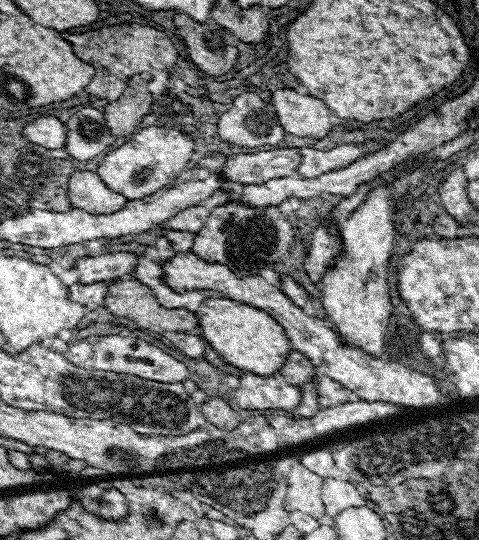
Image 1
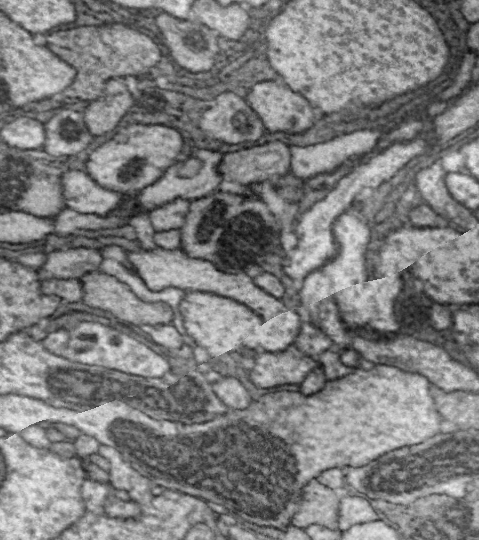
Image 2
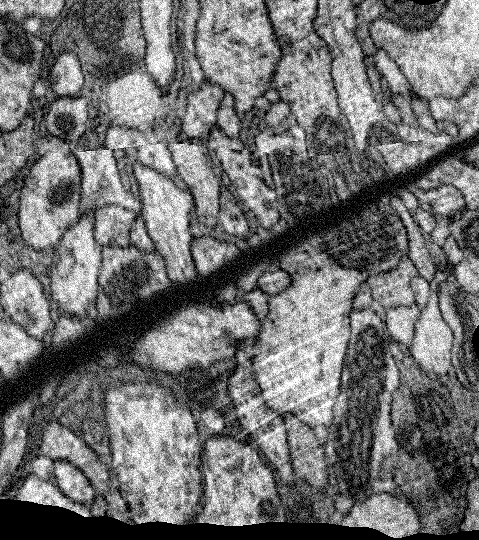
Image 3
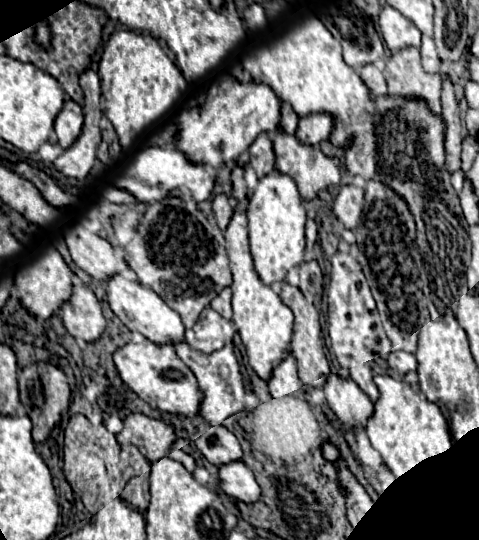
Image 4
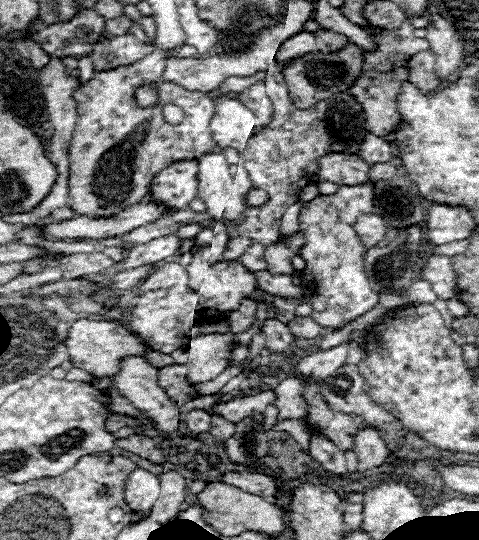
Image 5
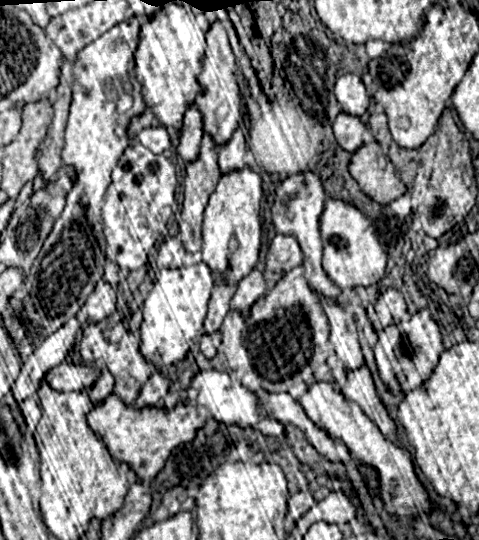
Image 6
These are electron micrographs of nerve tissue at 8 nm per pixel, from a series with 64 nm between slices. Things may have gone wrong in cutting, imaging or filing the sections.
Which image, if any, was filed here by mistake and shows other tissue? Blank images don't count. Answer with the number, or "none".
5

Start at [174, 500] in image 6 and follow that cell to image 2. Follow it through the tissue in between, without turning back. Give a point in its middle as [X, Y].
[441, 316]

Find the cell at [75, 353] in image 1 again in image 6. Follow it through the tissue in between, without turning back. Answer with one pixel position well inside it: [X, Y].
[155, 139]

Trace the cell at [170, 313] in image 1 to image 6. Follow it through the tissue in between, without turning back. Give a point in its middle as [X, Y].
[200, 176]

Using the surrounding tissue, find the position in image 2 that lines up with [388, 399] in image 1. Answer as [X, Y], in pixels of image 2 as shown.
[400, 368]

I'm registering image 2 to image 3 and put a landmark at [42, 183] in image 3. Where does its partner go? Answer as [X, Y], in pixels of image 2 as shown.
[127, 147]

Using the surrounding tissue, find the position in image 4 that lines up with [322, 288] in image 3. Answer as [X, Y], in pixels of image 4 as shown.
[343, 99]

